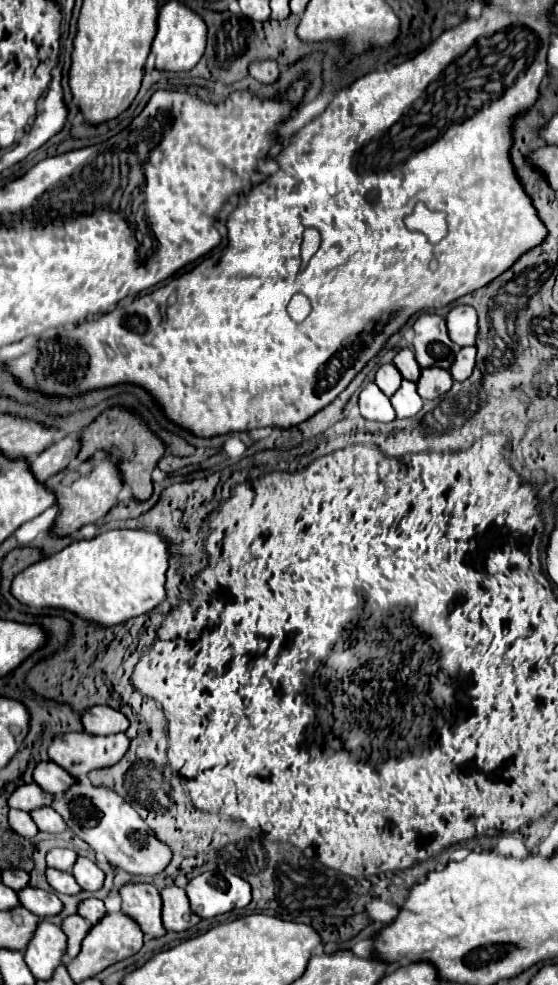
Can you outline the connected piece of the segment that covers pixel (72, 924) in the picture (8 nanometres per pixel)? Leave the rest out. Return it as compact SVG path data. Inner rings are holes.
M74 914L74 916L68 916L64 922L62 922L62 930L64 934L68 936L68 958L74 960L76 954L80 954L80 944L84 940L84 936L88 934L88 928L92 924L88 924L88 920L84 920L82 916Z

